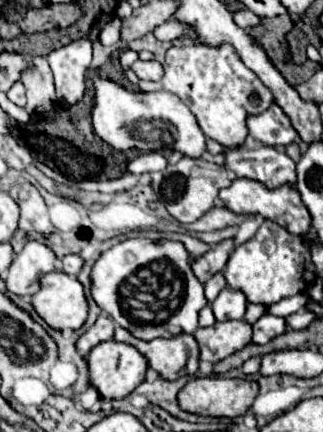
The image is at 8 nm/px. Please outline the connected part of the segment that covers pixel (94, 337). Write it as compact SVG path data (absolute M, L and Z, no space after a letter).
M105 312L97 318L97 322L93 324L91 330L87 330L79 340L77 340L77 352L81 356L87 356L91 352L91 348L95 348L97 344L111 340L115 332L115 324L113 320L109 320L109 316L105 316Z

